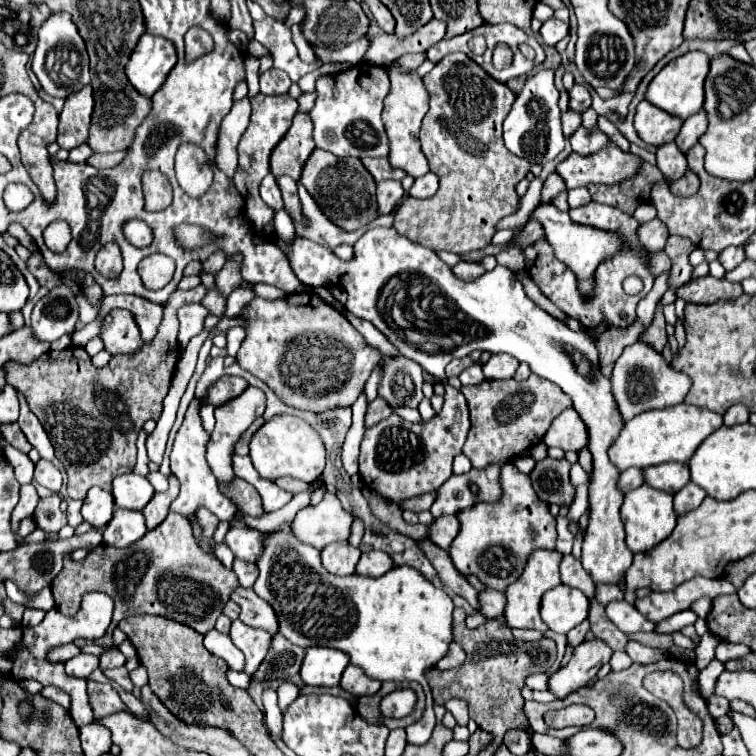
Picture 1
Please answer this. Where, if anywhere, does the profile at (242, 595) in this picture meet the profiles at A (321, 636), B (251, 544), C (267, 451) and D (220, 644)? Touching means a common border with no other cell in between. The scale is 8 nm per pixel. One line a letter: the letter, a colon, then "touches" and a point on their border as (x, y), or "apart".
A: touches (269, 605)
B: apart
C: apart
D: apart

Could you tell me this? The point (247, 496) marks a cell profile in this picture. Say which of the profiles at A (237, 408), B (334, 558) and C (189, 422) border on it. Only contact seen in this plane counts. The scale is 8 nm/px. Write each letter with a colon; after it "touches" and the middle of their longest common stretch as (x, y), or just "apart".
A: touches (226, 483)
B: apart
C: touches (227, 497)

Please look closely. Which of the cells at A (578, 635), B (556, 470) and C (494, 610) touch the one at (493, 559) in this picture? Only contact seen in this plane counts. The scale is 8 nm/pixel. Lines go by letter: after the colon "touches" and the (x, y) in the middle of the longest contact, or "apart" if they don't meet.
A: apart
B: touches (535, 491)
C: touches (495, 589)

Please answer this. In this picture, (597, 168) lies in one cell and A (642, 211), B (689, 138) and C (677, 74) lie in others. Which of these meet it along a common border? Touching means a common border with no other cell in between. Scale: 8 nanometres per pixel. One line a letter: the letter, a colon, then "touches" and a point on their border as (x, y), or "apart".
A: apart
B: apart
C: apart

